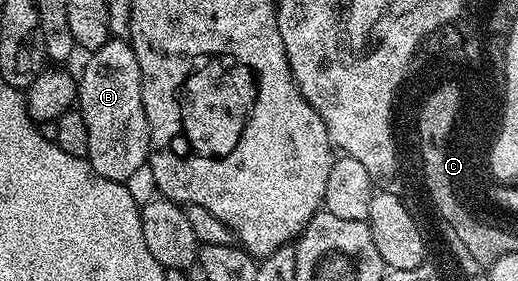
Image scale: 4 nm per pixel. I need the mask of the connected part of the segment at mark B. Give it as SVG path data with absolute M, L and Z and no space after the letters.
M110 39L106 45L92 50L86 57L89 58L86 59L77 81L76 104L83 115L83 123L87 123L87 160L94 171L103 175L103 179L125 183L130 180L128 177L135 176L140 169L144 170L149 160L149 124L143 111L139 59L135 59L133 46L125 39Z

